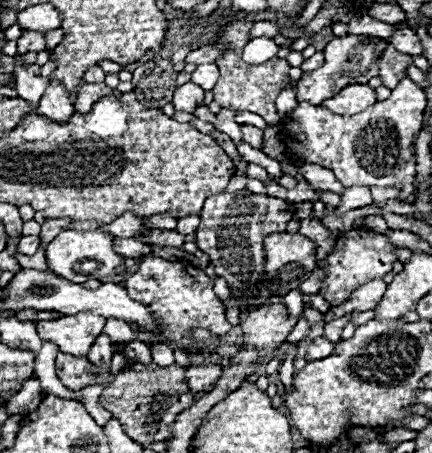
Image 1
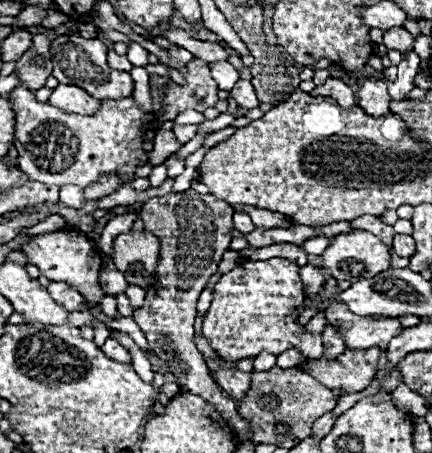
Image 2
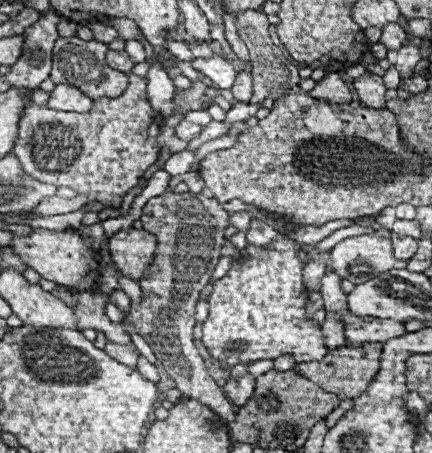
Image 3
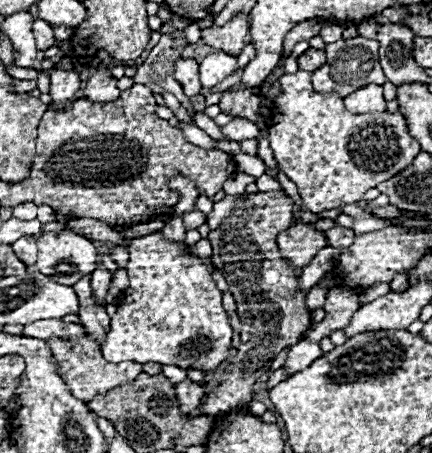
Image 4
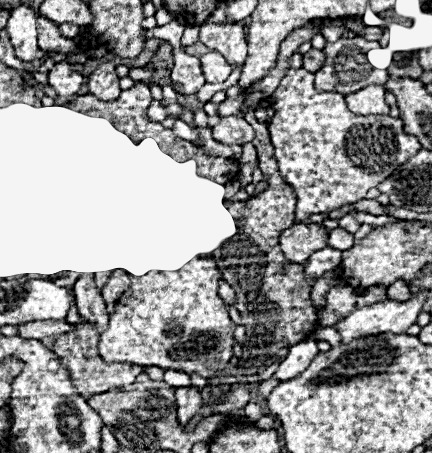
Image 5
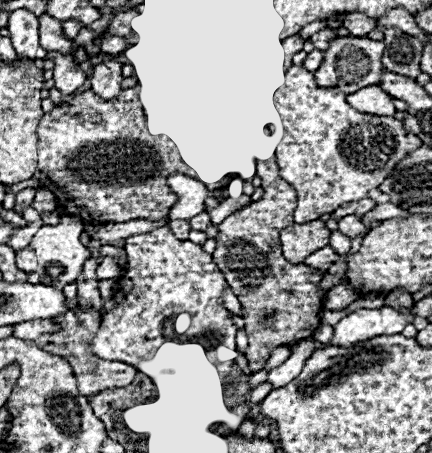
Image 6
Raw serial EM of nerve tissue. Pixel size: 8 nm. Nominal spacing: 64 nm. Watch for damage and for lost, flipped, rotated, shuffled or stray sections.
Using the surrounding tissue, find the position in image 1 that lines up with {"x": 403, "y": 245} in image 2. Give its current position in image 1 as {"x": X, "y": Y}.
{"x": 28, "y": 245}

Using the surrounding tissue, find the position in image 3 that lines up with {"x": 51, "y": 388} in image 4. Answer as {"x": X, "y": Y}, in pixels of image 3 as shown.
{"x": 380, "y": 388}

